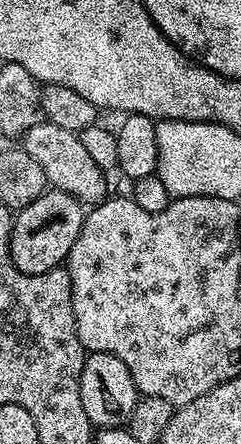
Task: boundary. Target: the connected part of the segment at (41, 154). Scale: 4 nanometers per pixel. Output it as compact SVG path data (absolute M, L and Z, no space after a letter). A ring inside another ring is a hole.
M43 120L40 124L28 128L26 133L21 135L20 146L21 149L28 152L28 156L32 156L32 160L36 160L36 164L40 164L40 168L44 168L46 181L53 189L68 192L72 196L76 196L83 204L97 204L107 197L107 175L96 164L96 160L92 160L92 156L88 156L81 137L75 131L68 128L56 128L56 124Z

